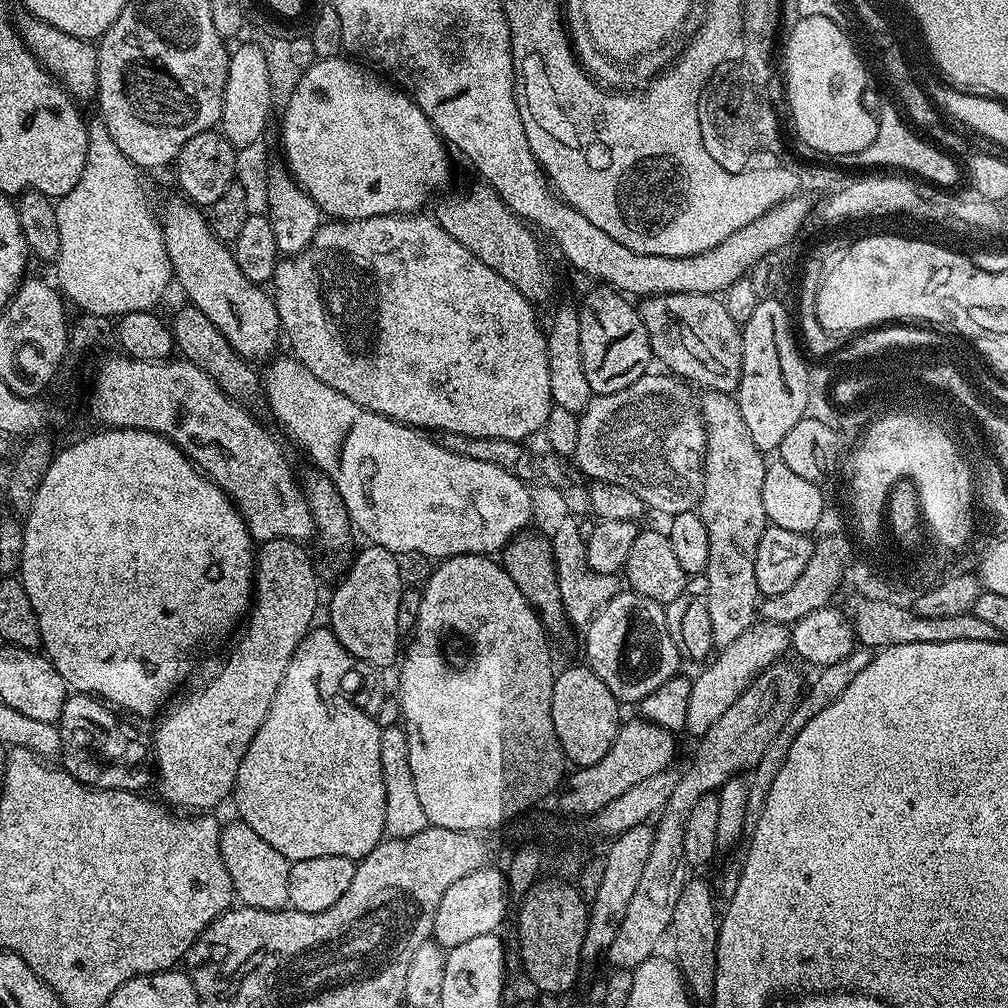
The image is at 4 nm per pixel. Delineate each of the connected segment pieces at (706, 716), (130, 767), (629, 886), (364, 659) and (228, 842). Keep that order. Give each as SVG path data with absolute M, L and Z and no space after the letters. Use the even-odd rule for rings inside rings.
M754 622L740 637L734 642L730 642L730 646L719 649L719 651L715 653L714 659L707 665L709 668L706 669L697 680L695 678L691 681L689 705L686 706L685 729L687 729L688 732L692 731L694 734L693 737L699 738L703 736L706 729L710 726L714 726L714 722L718 722L718 718L722 718L722 714L726 714L728 707L747 690L750 686L750 682L754 682L756 675L764 671L765 668L769 668L772 664L777 663L777 661L783 657L780 655L782 655L784 651L787 653L789 648L790 632L785 625Z
M83 694L69 695L62 706L62 714L58 721L60 729L60 756L63 771L69 772L78 780L97 788L125 788L127 792L140 792L154 780L154 764L150 759L150 748L136 736L131 736L124 729L124 724L115 716L107 703L95 696ZM97 756L106 763L99 768L96 764L88 764Z
M649 823L638 824L615 837L607 854L603 855L604 874L594 898L589 901L586 934L583 935L581 959L588 963L603 955L613 942L626 916L626 909L642 878L642 868L646 866L647 855L653 841L653 827Z
M374 543L364 547L368 548L362 549L353 558L344 581L332 592L327 623L353 661L373 666L395 665L402 652L398 602L405 590L406 581L400 577L397 553Z
M233 820L233 824L225 823L220 829L220 853L226 874L230 874L235 899L246 908L271 912L287 909L292 864L282 854L278 854L278 850L274 850L270 842L254 834L254 830L250 830L250 826L246 826L243 820Z

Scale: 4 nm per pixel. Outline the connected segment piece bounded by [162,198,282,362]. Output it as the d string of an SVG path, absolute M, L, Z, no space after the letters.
M183 198L170 201L164 216L162 212L162 227L166 254L172 263L172 274L175 283L177 285L180 283L181 290L188 295L187 303L193 308L202 310L202 314L206 314L206 318L214 322L214 326L223 334L226 342L230 342L234 351L245 360L257 362L256 360L265 359L264 361L267 361L277 351L275 350L276 343L279 340L281 343L282 340L282 329L275 299L261 285L250 282L246 274L242 274L242 270L238 270L238 262L232 256L231 247L212 233L207 215L197 205Z

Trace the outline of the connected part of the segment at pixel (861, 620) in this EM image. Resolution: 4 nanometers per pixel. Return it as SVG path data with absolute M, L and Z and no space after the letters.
M860 600L850 611L852 630L855 639L863 647L873 650L889 648L890 646L906 646L910 642L994 642L1001 639L1000 631L990 622L978 618L972 612L954 614L951 618L922 618L911 607L903 608L900 604L891 604L888 600Z

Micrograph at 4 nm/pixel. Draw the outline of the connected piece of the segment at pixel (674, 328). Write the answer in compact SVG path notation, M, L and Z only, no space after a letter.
M710 293L666 294L665 296L647 297L639 305L638 311L646 326L650 338L652 355L665 364L671 375L687 382L689 385L701 384L701 389L714 392L735 393L742 378L742 346L744 333L741 325L730 318L723 299Z

